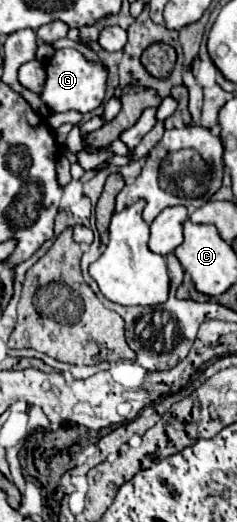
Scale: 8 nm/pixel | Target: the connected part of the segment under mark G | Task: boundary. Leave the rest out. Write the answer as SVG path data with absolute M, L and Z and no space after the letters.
M62 48L56 50L54 56L44 62L46 70L46 82L42 88L42 102L52 110L52 112L68 112L76 110L80 114L96 110L106 96L106 82L108 82L108 70L102 62L90 62L84 58L82 52L76 48Z

